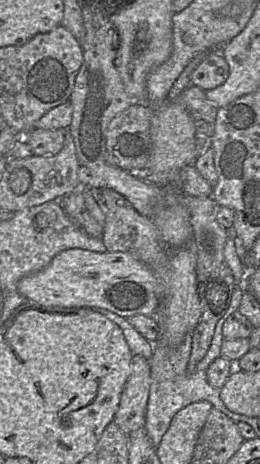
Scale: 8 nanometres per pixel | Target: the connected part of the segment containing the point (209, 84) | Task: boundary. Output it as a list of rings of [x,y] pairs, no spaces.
[[[219,50],[205,54],[191,74],[190,85],[204,91],[212,90],[223,84],[229,75],[229,66]]]

